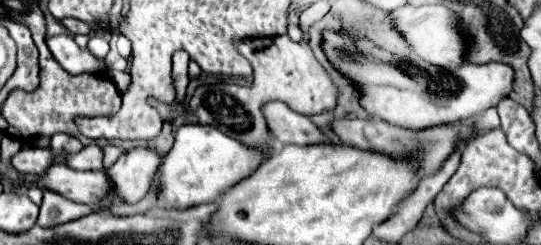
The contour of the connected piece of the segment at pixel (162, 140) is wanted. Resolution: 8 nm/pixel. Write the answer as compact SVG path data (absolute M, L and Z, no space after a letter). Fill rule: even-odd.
M164 120L162 125L162 133L156 137L156 141L148 141L148 143L146 143L146 147L156 149L160 155L166 155L166 153L170 151L170 147L172 147L172 141L174 141L174 137L172 137L171 121Z

